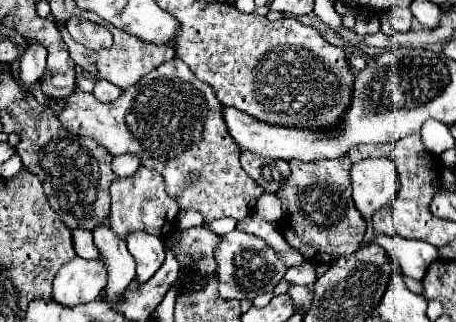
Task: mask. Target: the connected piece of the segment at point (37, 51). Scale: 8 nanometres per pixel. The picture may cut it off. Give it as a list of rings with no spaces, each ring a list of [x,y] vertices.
[[[38,41],[28,43],[28,49],[24,51],[24,55],[20,57],[20,79],[22,85],[28,87],[34,81],[38,81],[46,69],[46,47]]]

